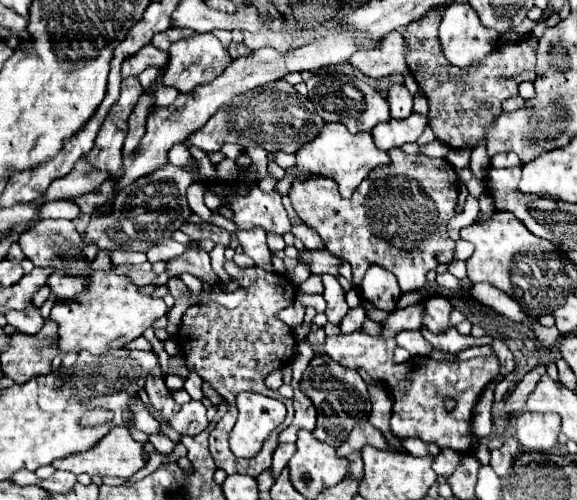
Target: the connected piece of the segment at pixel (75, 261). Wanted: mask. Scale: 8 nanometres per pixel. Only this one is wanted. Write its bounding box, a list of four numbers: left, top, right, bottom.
[18,219,98,277]

